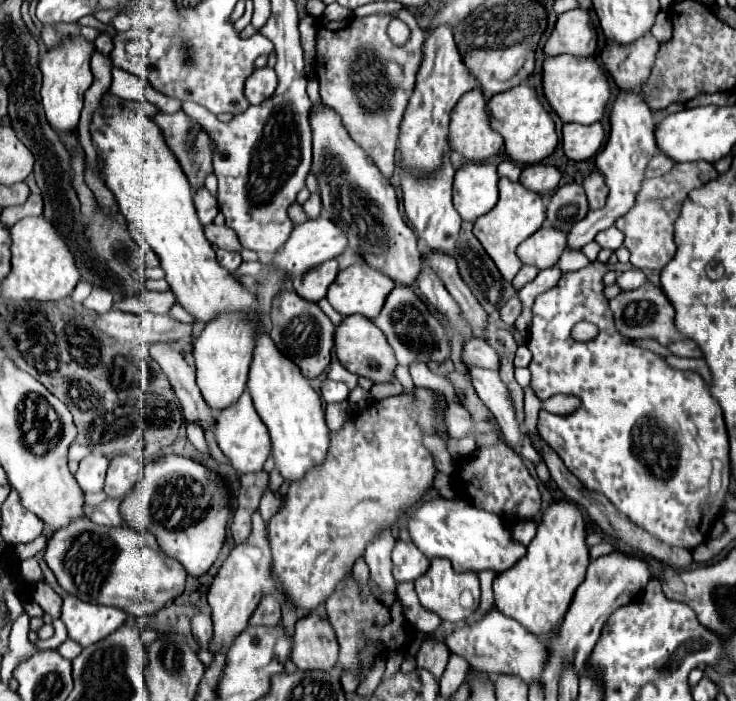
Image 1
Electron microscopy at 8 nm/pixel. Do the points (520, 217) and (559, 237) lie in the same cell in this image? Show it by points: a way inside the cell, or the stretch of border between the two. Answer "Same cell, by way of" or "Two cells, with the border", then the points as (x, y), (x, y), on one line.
Two cells, with the border (524, 265), (517, 256), (517, 248), (523, 240), (532, 236), (539, 228), (547, 224)

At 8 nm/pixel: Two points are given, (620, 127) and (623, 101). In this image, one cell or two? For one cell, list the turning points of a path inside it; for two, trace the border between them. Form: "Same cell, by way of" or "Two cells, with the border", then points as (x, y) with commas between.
Same cell, by way of (620, 114)

